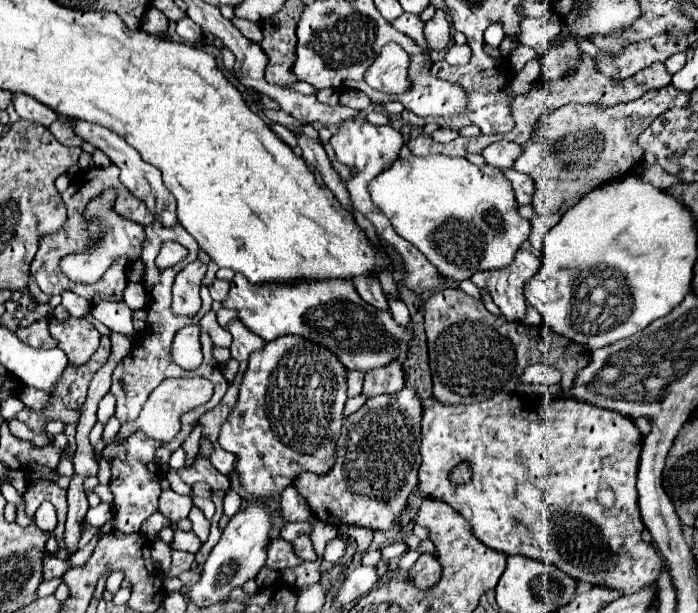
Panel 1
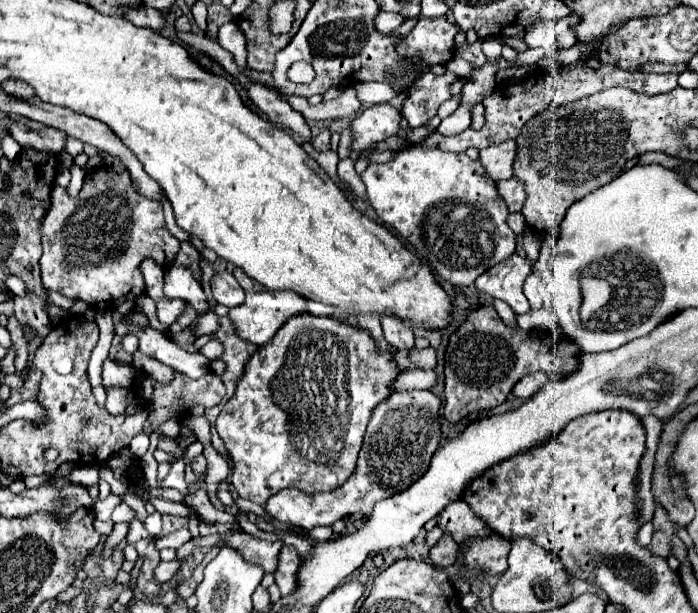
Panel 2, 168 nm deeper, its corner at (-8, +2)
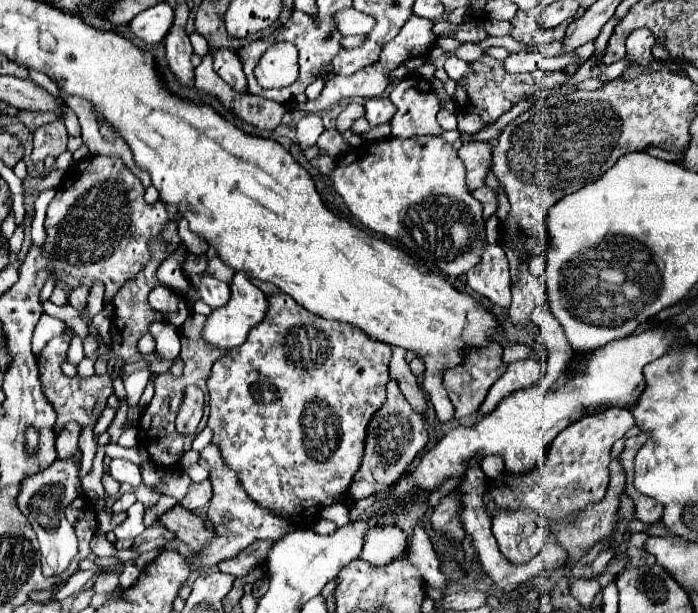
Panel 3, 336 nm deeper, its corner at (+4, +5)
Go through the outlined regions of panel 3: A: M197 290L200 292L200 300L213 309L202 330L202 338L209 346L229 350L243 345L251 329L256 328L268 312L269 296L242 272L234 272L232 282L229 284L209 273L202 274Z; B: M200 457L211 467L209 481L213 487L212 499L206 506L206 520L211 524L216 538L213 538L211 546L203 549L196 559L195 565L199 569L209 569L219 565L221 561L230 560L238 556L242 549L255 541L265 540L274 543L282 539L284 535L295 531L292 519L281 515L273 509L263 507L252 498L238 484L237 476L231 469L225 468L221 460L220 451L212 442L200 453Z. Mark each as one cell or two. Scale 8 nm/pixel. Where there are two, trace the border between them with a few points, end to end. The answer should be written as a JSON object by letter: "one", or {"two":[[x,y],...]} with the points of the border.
{"A":{"two":[[229,283],[230,295],[227,301],[213,310]]},"B":"one"}

